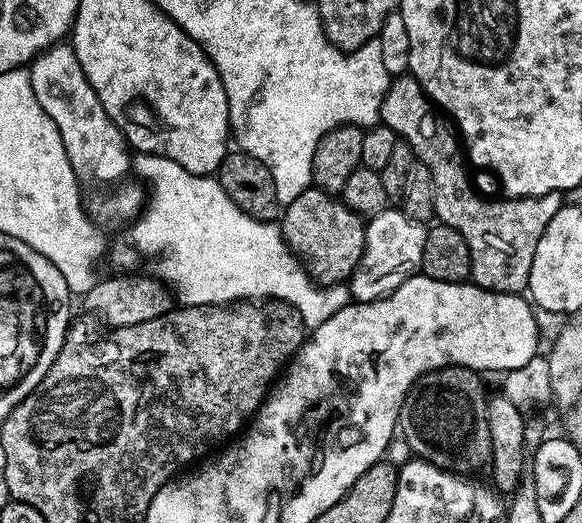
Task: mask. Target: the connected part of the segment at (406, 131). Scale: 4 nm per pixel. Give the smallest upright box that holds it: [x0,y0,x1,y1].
[379,73,565,295]

